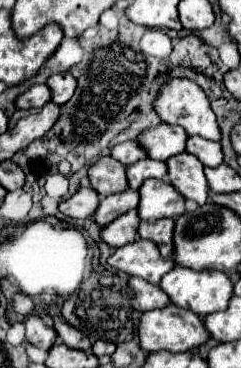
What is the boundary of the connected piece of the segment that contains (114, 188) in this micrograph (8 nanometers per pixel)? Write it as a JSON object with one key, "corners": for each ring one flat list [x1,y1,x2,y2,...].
{"corners":[[102,156,96,164,92,164,88,168,88,180,100,196,118,194,128,188,126,168,112,156]]}

